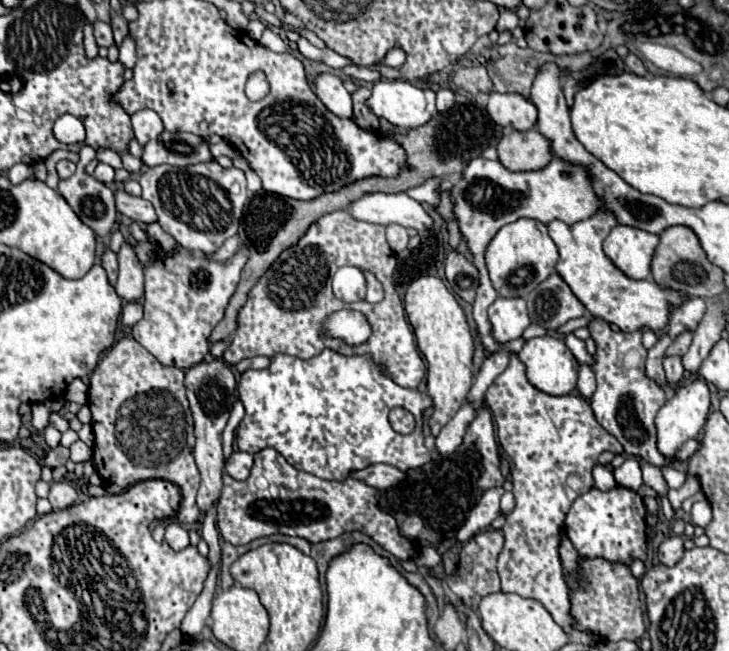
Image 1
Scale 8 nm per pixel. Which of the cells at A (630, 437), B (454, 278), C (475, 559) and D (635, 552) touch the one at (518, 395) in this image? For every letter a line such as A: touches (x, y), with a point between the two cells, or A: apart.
A: touches (603, 427)
B: apart
C: touches (497, 558)
D: touches (571, 506)

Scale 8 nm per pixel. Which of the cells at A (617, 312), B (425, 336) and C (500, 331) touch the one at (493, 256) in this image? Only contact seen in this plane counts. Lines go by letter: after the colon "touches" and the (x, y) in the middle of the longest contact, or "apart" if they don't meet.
A: touches (555, 245)
B: apart
C: touches (511, 297)

